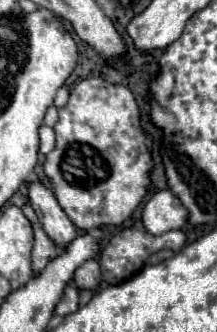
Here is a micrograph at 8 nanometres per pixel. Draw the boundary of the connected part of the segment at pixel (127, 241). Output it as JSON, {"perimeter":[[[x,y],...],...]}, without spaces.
{"perimeter":[[[122,229],[118,231],[110,241],[108,245],[104,247],[102,255],[100,255],[100,267],[102,267],[102,275],[108,283],[122,283],[126,279],[130,279],[132,275],[136,275],[146,257],[160,251],[160,249],[172,249],[172,251],[180,251],[186,243],[186,235],[182,231],[168,231],[164,235],[150,235],[146,231],[138,231],[138,229]]]}

